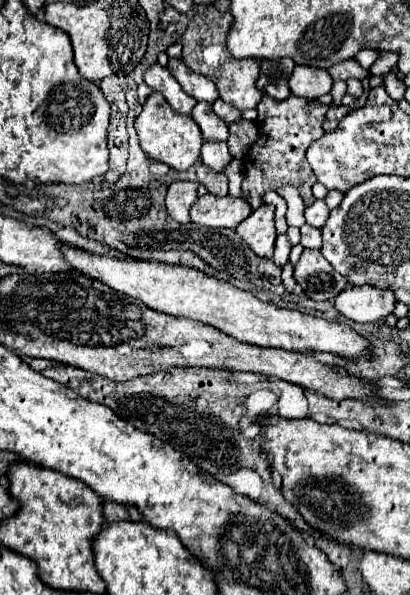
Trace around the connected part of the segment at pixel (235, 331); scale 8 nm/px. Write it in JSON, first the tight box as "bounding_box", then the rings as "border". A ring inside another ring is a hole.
{"bounding_box":[62,246,370,358],"border":[[[66,246],[62,248],[62,254],[84,276],[100,280],[112,290],[118,290],[126,296],[134,296],[156,312],[198,320],[202,324],[218,328],[220,332],[236,340],[254,346],[282,348],[294,352],[330,352],[334,356],[344,356],[344,358],[358,358],[366,354],[370,348],[368,340],[346,324],[328,322],[324,318],[302,314],[298,310],[266,304],[258,300],[252,292],[234,288],[232,284],[218,278],[210,278],[194,268],[154,264],[146,260],[118,260],[108,254],[94,254],[88,250],[66,248]]]}

